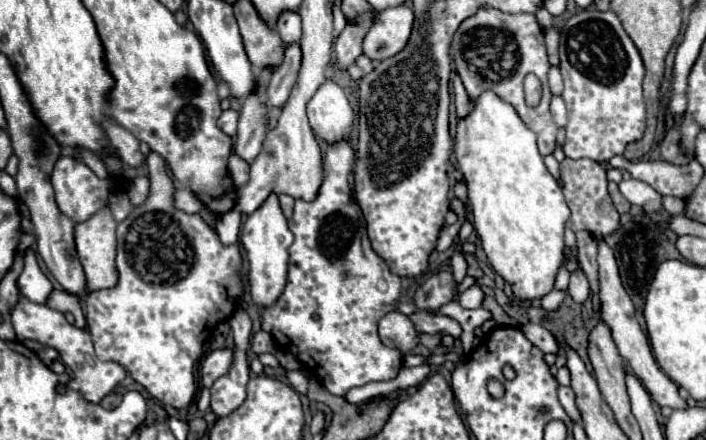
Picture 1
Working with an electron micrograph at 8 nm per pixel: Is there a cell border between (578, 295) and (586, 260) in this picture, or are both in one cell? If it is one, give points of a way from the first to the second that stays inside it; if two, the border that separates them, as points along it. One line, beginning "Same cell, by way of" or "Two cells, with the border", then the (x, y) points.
Two cells, with the border (579, 268), (586, 274), (586, 277), (590, 282), (591, 295)

